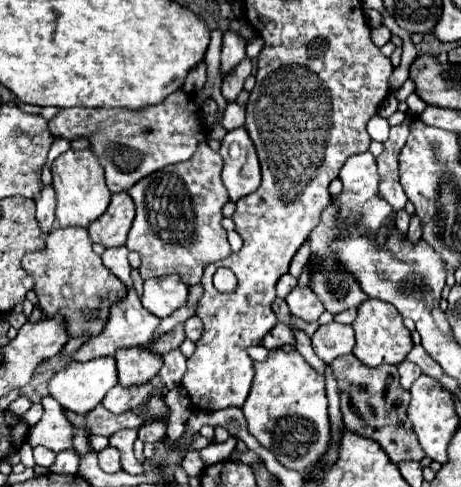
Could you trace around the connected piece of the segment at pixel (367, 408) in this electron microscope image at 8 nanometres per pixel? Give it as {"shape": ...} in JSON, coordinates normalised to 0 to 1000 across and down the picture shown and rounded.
{"shape":[[[766,727],[740,731],[718,747],[722,768],[731,772],[731,789],[740,801],[740,850],[744,867],[761,887],[783,895],[800,895],[818,903],[826,920],[839,928],[848,949],[866,953],[874,945],[913,945],[922,936],[900,887],[896,871],[883,858],[883,834],[892,821],[887,801],[870,797],[861,752],[826,747],[818,756],[800,756],[783,747]]]}

